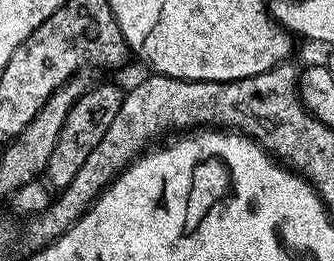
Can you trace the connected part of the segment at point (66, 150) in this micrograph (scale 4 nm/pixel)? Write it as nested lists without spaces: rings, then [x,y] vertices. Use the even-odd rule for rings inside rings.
[[[101,83],[98,87],[97,84],[90,86],[89,91],[83,93],[83,97],[79,97],[79,101],[75,101],[75,105],[71,109],[71,113],[67,113],[67,121],[63,121],[63,129],[55,141],[55,153],[51,153],[51,161],[45,166],[45,175],[50,188],[62,189],[71,185],[71,177],[75,177],[75,173],[79,173],[79,169],[83,166],[83,161],[87,161],[91,149],[95,149],[95,145],[99,145],[99,141],[103,141],[103,133],[107,133],[111,121],[115,121],[115,113],[119,113],[122,98],[122,88],[117,88],[113,83]]]

